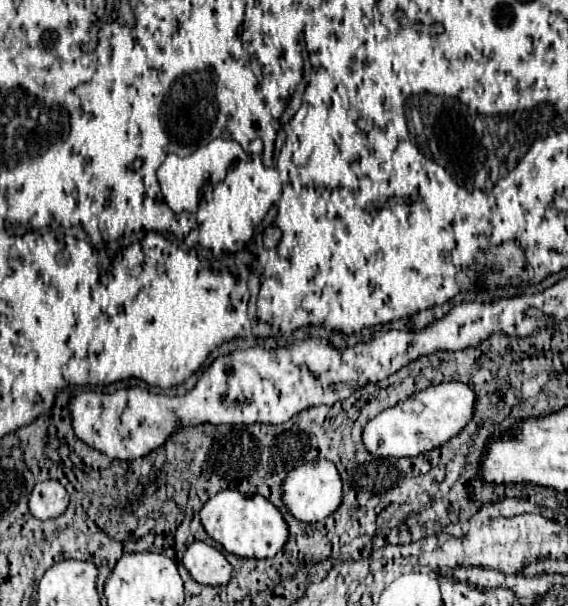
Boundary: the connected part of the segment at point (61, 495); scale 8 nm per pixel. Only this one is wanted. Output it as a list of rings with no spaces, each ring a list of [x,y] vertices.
[[[46,480],[36,484],[28,502],[32,516],[38,520],[58,518],[60,514],[66,512],[66,506],[68,506],[68,494],[64,486],[56,480]]]

